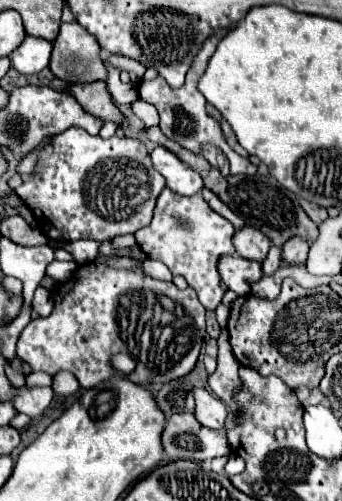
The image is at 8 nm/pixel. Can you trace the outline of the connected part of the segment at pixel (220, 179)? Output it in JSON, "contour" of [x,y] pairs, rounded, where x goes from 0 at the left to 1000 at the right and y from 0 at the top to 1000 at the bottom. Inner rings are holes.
{"contour":[[[447,251],[447,255],[424,255],[424,267],[442,283],[453,287],[471,287],[482,291],[488,299],[500,299],[529,323],[541,323],[547,331],[558,331],[570,343],[588,347],[599,371],[646,399],[658,403],[693,431],[705,431],[716,439],[716,447],[763,459],[775,471],[792,475],[792,483],[804,491],[827,491],[845,475],[857,471],[880,471],[880,475],[898,475],[898,483],[909,487],[933,459],[927,459],[927,447],[892,427],[892,419],[868,407],[868,391],[845,379],[833,379],[798,351],[763,351],[763,347],[746,347],[746,351],[646,351],[646,343],[635,335],[617,335],[617,327],[594,315],[594,311],[576,311],[553,299],[541,299],[535,291],[523,291],[518,283],[482,275],[482,267],[465,259],[465,251]]]}

